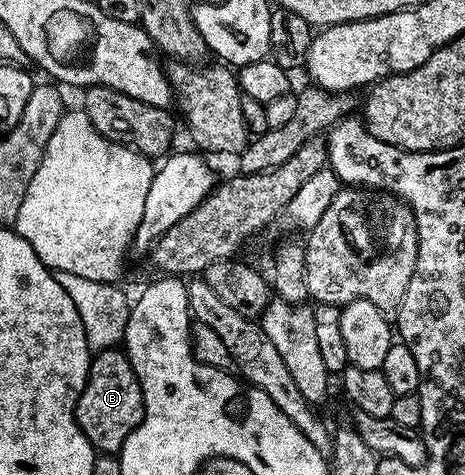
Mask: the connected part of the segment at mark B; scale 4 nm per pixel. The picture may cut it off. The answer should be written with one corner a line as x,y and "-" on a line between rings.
123,349
97,353
88,364
88,379
76,402
76,422
93,450
100,454
119,455
126,436
144,419
144,397
132,361

